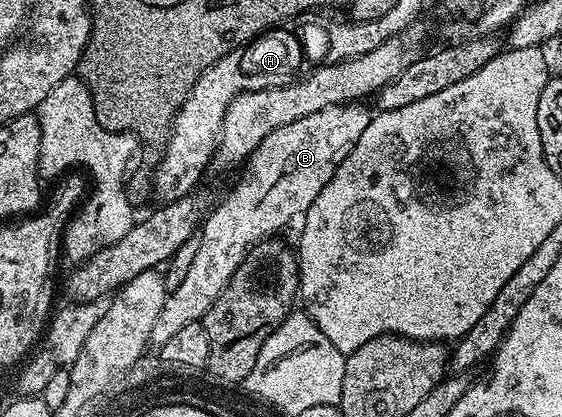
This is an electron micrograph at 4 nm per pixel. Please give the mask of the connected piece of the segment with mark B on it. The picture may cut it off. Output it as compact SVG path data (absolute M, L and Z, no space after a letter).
M362 102L342 103L329 109L321 109L321 113L309 113L309 117L301 117L301 121L293 121L289 125L281 125L281 129L273 129L265 141L255 146L251 158L246 160L247 176L220 201L208 210L198 232L201 237L201 249L197 249L193 266L177 289L169 292L161 314L157 317L157 325L153 325L150 346L162 349L169 337L174 337L185 325L193 325L207 316L207 311L221 297L225 285L237 273L241 261L256 243L262 243L279 233L290 219L298 220L306 215L309 205L317 201L317 193L329 185L329 177L337 173L337 165L349 157L353 145L357 145L357 137L365 133L365 125L369 125L372 112L363 108Z

